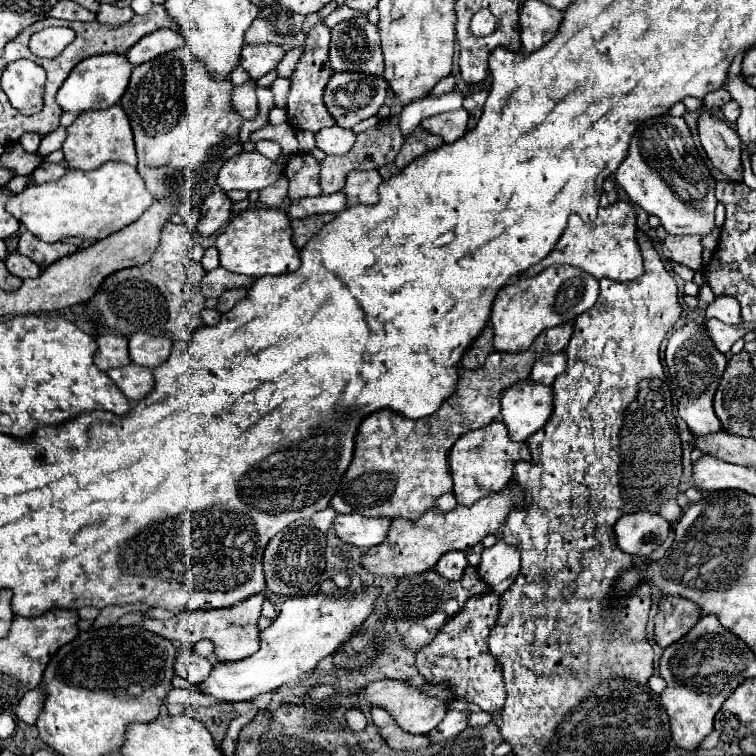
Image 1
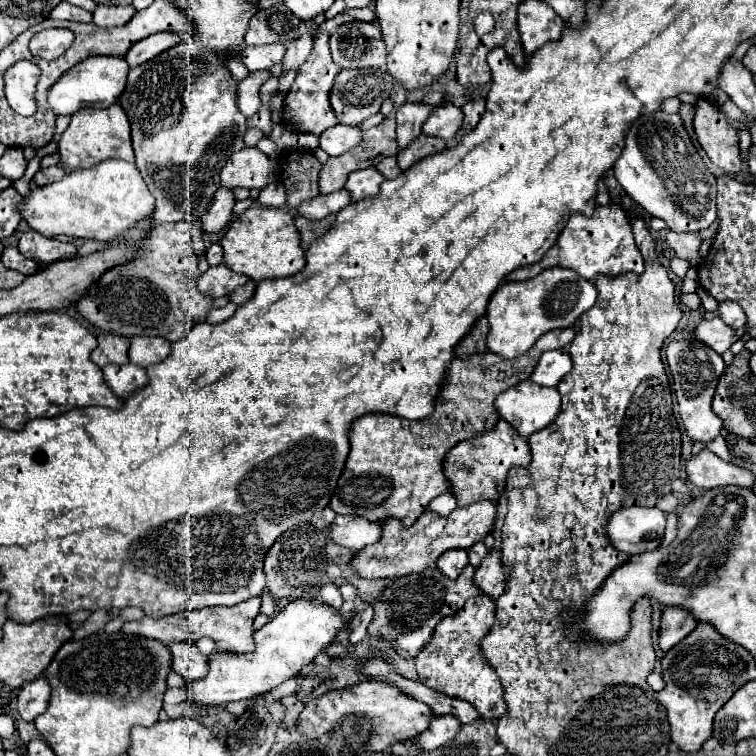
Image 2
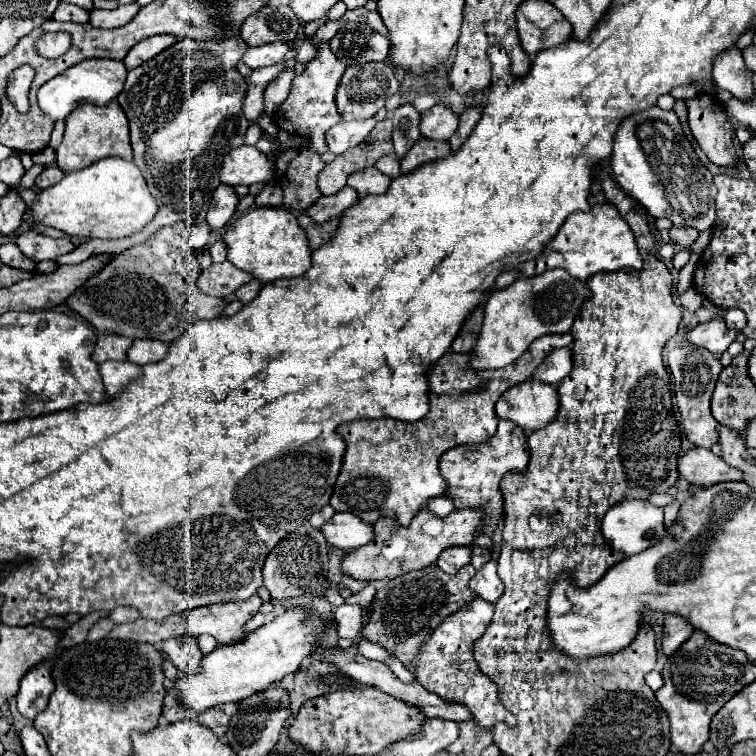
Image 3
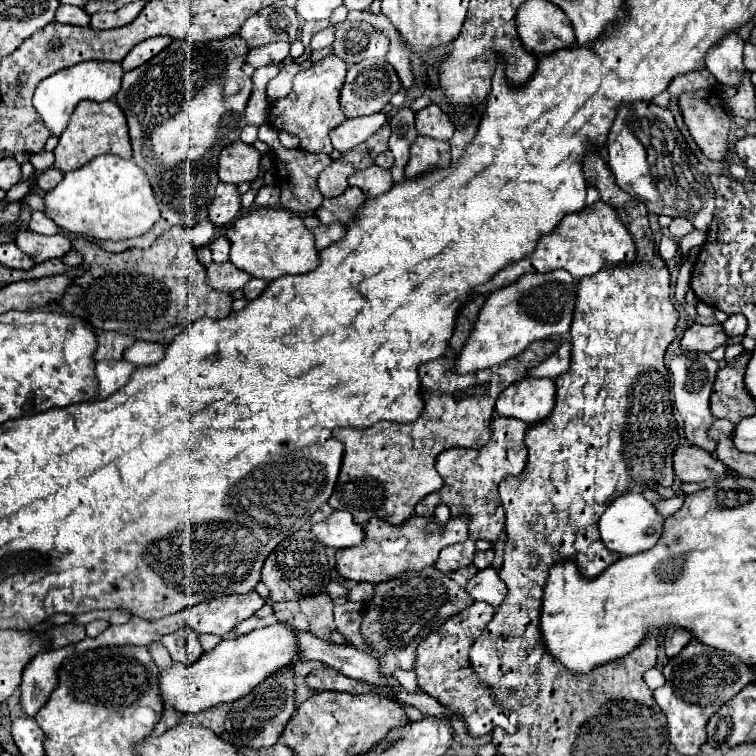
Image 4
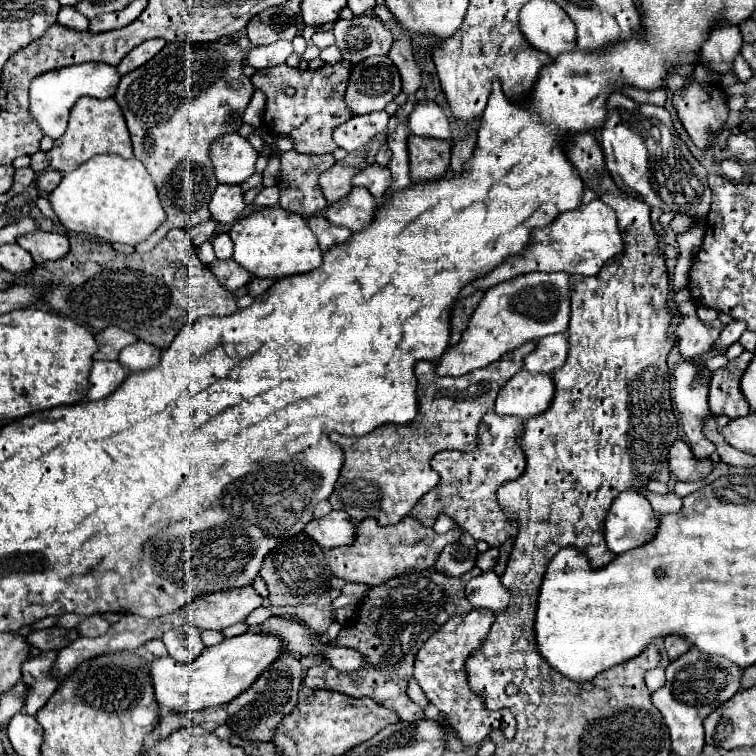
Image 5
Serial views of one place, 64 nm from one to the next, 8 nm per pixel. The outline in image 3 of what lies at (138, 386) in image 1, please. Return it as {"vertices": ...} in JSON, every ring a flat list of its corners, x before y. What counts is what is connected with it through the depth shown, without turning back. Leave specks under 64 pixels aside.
{"vertices":[[106,362,100,366,100,374,106,386,106,392,110,398,114,398,118,392,122,392,132,380,142,376,142,368,132,362]]}

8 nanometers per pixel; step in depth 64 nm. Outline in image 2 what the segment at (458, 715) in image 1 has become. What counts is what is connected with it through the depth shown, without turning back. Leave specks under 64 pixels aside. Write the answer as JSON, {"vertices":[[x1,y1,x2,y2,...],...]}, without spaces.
{"vertices":[[444,714,434,718,430,728,422,732,422,736,416,736,416,742,420,744,422,750,434,750,446,744,448,740,452,740,460,732,460,728,462,728,462,722,456,716]]}

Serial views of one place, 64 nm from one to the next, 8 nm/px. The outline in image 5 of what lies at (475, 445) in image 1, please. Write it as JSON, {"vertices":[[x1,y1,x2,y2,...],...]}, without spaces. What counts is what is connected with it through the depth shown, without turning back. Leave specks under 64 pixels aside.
{"vertices":[[488,412,480,424,480,430,478,430,478,444,476,444,476,450,472,452,458,452,458,450,444,450,444,452,438,452,434,458,432,458,432,468,440,474,440,484,430,490,426,496,422,496,422,500,412,508,412,516,416,520,420,520,422,524,426,526,434,526,436,518,440,512,448,514,458,526,462,526,474,540,484,540,488,542,490,546,500,546,506,538,514,538,514,532,518,530,514,520,510,520,500,504,498,504,498,498,496,498,496,490,502,482,508,482,508,480,514,480,518,478,522,472,524,472,524,452,518,444,518,436,522,434,524,430,524,422,518,418,518,416,498,416,496,412]]}

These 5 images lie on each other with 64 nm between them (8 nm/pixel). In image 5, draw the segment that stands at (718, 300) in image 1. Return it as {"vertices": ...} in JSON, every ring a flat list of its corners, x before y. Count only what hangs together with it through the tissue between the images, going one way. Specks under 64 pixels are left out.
{"vertices":[[732,320,732,322,722,330,722,334,720,334,718,344,714,346,714,350,726,350,730,344,734,344,734,342,742,336,744,330,746,330,746,324,742,324,742,320]]}

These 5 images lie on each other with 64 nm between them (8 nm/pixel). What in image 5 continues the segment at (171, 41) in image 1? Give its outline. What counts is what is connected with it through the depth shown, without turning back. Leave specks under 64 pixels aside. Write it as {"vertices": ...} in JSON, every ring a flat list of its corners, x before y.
{"vertices":[[154,38,154,40,142,42,140,46,136,46,136,48,118,64,118,72,120,72,120,74,132,72,134,68,146,64,146,62,148,62,154,54,158,54,164,46,166,46,166,40,162,40,162,38]]}

